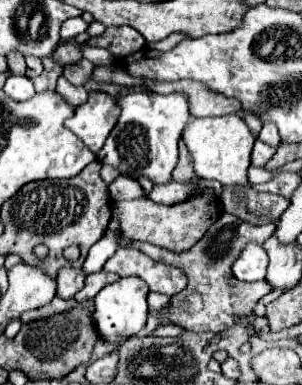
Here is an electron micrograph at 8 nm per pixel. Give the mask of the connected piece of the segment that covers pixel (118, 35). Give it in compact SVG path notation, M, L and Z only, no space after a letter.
M118 26L118 28L106 28L106 32L102 36L90 38L88 44L108 48L114 58L126 58L128 54L142 50L146 40L130 26Z

